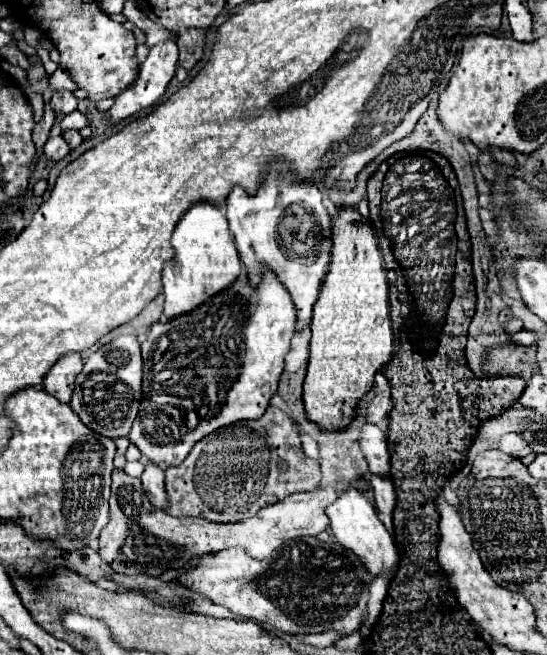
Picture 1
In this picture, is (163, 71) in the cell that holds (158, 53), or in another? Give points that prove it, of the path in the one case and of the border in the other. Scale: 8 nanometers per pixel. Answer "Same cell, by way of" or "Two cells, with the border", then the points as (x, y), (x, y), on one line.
Same cell, by way of (160, 62)

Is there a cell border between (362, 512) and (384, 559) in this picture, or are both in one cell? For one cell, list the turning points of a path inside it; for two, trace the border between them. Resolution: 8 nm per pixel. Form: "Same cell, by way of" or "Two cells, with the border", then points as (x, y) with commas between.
Same cell, by way of (385, 546)

